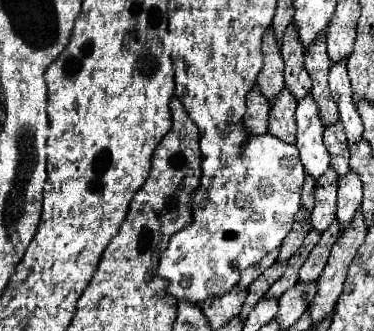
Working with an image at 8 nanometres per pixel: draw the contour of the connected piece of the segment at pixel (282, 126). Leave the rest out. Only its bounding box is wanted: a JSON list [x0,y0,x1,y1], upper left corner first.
[269,87,297,143]

